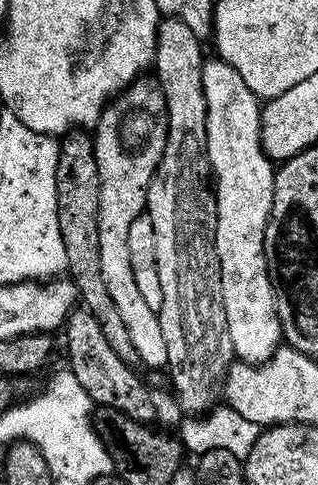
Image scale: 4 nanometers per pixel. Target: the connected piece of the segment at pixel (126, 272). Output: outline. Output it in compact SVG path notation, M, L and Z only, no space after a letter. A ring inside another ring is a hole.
M137 79L127 89L121 89L105 105L94 126L92 146L100 180L98 252L106 291L110 299L114 299L122 323L134 342L134 351L140 356L139 364L163 370L168 360L160 315L142 299L138 282L134 280L134 267L130 267L130 226L145 212L150 179L162 159L168 134L168 104L164 93L155 80L144 80Z

